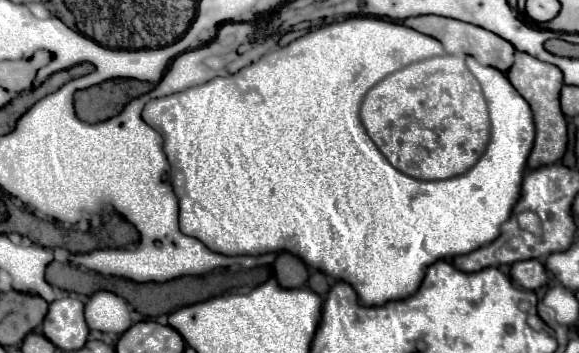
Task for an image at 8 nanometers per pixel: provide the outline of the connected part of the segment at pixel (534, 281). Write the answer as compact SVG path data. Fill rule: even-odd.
M523 260L515 262L509 272L511 282L521 286L523 290L537 290L547 282L545 266L541 260Z

